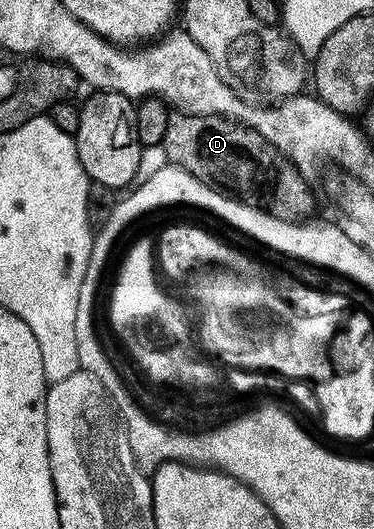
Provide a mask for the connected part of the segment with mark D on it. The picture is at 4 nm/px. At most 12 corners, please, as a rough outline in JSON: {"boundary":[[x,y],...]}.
{"boundary":[[172,111],[168,164],[282,221],[304,174],[243,121]]}

